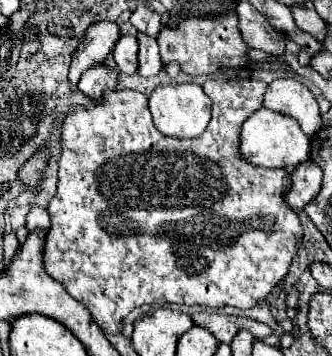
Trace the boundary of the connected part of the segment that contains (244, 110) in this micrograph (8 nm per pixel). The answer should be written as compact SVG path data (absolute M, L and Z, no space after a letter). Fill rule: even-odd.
M208 79L204 83L204 91L212 99L212 121L208 129L202 133L202 137L196 137L196 139L172 139L172 137L160 135L160 131L152 123L146 95L136 93L132 89L106 91L100 101L92 103L90 107L76 107L64 119L57 193L48 205L48 215L52 225L46 233L46 243L44 243L44 269L52 279L62 283L64 289L92 313L96 323L102 325L104 333L112 333L112 335L122 333L122 319L134 307L140 307L146 303L160 303L160 305L178 303L178 305L202 305L202 307L232 305L238 309L250 309L286 277L290 263L298 253L296 235L302 235L302 225L298 215L284 205L284 193L290 189L290 173L284 169L256 169L246 161L240 161L240 157L236 155L240 127L254 111L262 107L262 97L266 87L268 85L258 79ZM228 221L238 221L240 229L232 229L236 225Z

